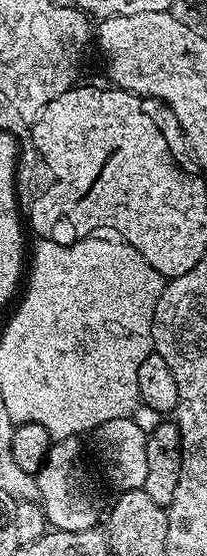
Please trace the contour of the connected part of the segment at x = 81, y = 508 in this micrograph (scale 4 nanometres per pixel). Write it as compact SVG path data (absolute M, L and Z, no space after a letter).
M81 438L59 439L51 442L44 465L37 473L38 499L46 512L46 522L59 531L79 531L99 526L98 503L94 500L94 487L90 475L82 464Z

